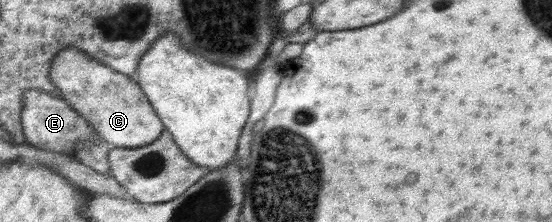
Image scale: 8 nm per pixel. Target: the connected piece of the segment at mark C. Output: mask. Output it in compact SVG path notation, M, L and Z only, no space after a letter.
M64 47L51 62L50 79L59 90L59 96L67 100L75 111L87 120L97 132L113 147L138 148L152 144L165 129L163 122L152 108L140 85L130 76L122 74L104 63L85 55L78 47Z

